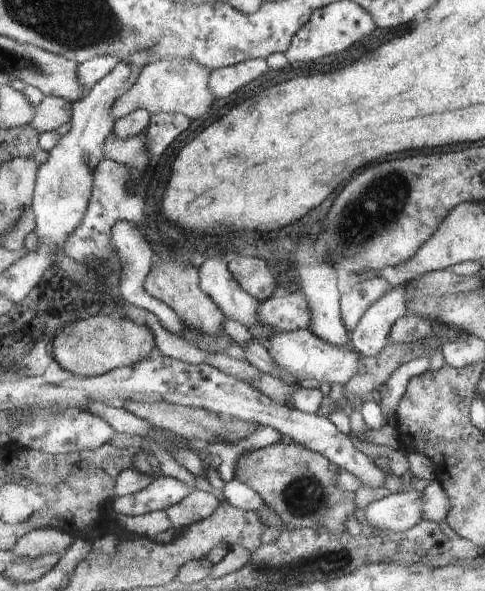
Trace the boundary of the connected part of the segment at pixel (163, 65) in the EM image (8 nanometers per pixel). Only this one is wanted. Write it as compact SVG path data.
M173 58L149 62L141 71L137 82L114 104L112 115L115 120L126 117L139 109L147 109L151 116L160 112L183 113L191 120L205 116L216 94L210 89L210 76L213 71L190 58Z

